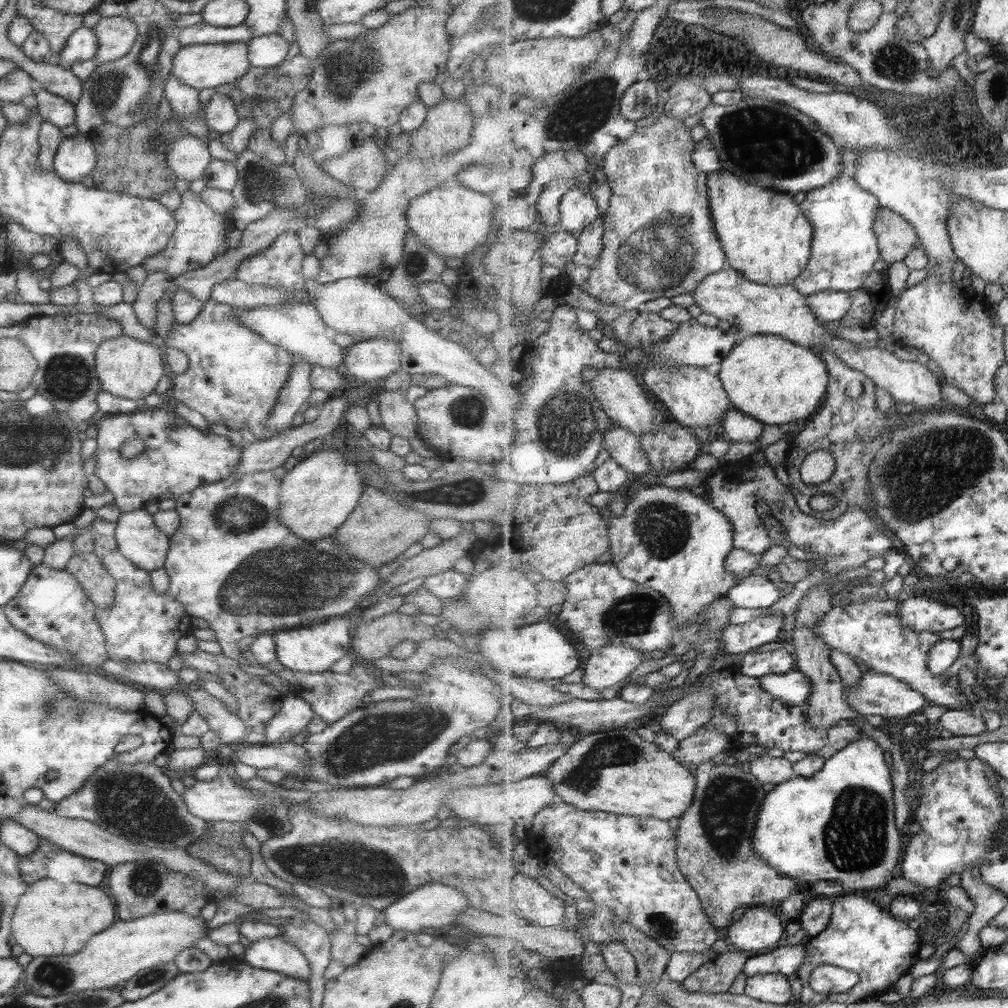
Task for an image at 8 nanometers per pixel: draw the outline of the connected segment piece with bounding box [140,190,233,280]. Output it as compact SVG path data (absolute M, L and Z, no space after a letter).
M187 190L180 195L179 206L172 211L176 222L174 232L166 247L158 253L146 257L140 266L147 273L163 272L171 280L187 272L199 269L213 258L228 250L227 237L233 228L232 221L226 215L215 214L199 197Z

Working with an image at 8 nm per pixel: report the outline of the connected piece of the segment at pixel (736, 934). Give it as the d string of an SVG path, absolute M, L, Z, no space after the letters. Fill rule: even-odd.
M771 907L746 908L743 915L727 927L727 937L733 949L741 952L765 950L769 953L779 948L785 936L785 919Z

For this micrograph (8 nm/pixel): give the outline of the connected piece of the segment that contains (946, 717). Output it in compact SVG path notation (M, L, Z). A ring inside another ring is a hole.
M948 709L932 727L935 733L949 730L953 735L979 735L987 730L985 720L968 710Z

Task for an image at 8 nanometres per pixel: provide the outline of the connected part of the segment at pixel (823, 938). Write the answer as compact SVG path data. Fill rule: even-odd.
M854 893L839 897L834 902L831 924L807 943L807 962L803 962L797 973L803 986L799 1002L804 1005L819 1005L825 1001L854 1004L867 997L893 991L895 982L901 976L910 974L913 962L919 960L922 945L922 935L915 923L898 919L870 897ZM865 924L869 924L869 934L859 934ZM827 964L856 973L861 977L859 984L848 992L837 994L838 998L829 998L829 994L815 992L810 984L811 973L817 966Z

